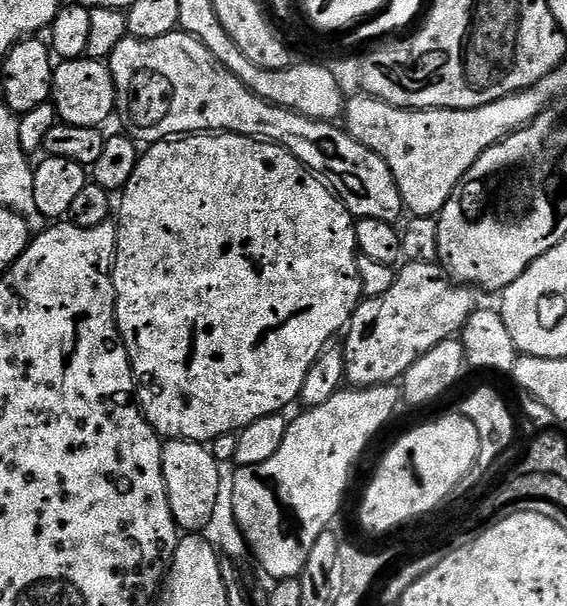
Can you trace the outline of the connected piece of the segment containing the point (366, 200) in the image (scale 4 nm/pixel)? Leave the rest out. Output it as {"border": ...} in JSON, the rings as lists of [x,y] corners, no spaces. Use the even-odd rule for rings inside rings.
{"border":[[[181,29],[155,39],[127,37],[110,54],[108,66],[114,78],[116,119],[122,122],[121,130],[139,144],[161,143],[171,137],[199,133],[247,135],[250,139],[277,143],[314,172],[337,195],[350,214],[358,219],[379,219],[385,223],[394,223],[404,215],[402,194],[392,177],[392,169],[388,169],[388,165],[375,151],[353,139],[337,122],[322,123],[319,119],[309,119],[256,97],[235,75],[228,73],[228,69],[224,69],[224,65],[220,65],[216,57],[212,57],[212,53],[208,53],[208,49],[196,41],[196,37],[185,35]]]}

